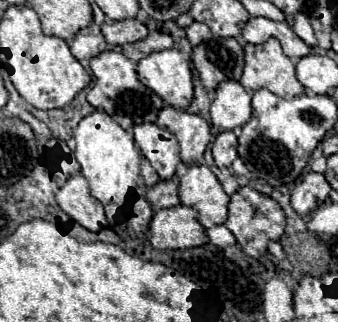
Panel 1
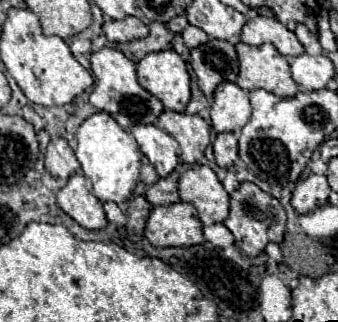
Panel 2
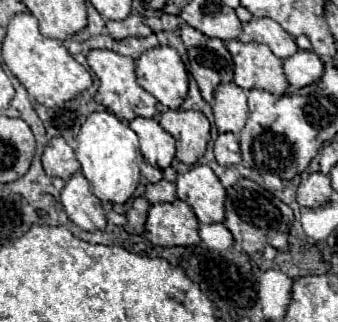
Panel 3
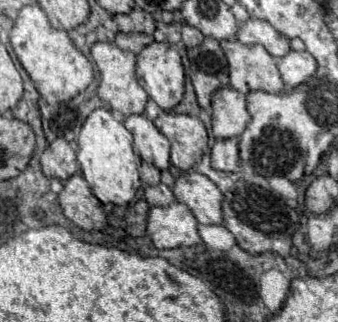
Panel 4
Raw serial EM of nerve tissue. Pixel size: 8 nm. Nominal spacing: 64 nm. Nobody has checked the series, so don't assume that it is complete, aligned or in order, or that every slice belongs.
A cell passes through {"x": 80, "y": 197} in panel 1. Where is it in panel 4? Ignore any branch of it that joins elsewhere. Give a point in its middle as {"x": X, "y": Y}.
{"x": 77, "y": 204}

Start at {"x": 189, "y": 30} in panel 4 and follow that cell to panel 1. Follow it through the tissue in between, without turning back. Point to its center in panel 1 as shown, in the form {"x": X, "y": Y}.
{"x": 197, "y": 33}

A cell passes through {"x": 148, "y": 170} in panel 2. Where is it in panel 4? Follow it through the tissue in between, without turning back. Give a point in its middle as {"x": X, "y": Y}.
{"x": 150, "y": 176}

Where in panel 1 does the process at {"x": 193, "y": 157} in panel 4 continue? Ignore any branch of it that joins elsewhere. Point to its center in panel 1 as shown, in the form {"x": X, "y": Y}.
{"x": 193, "y": 132}

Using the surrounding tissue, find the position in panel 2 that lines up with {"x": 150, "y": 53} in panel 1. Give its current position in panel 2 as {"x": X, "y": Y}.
{"x": 149, "y": 54}

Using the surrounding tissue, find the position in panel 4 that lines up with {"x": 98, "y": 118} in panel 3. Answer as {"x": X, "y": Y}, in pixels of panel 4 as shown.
{"x": 97, "y": 117}

